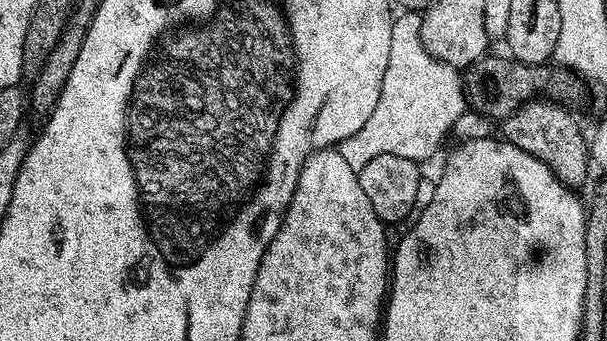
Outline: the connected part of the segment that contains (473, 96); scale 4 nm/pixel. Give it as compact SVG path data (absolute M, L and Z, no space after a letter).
M486 55L464 70L465 96L468 98L468 108L472 112L482 113L490 119L504 119L534 95L548 94L558 103L570 103L569 101L575 100L581 93L582 86L575 80L574 74L564 67L554 68L554 73L549 73L548 64L525 65L522 61L513 60L509 55L493 56Z

